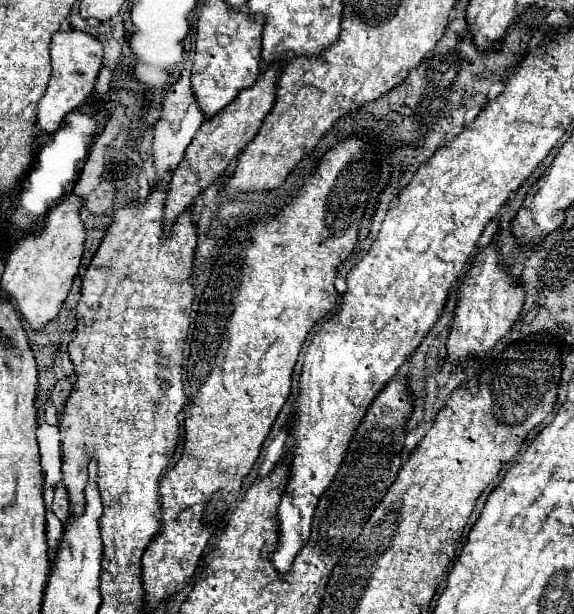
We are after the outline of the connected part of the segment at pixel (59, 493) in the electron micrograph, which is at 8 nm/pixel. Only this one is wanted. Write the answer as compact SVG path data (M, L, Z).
M62 481L56 483L54 487L54 499L52 499L52 505L50 505L50 511L54 515L58 515L62 521L68 519L70 515L70 501L68 501L68 491L66 491L66 485Z

